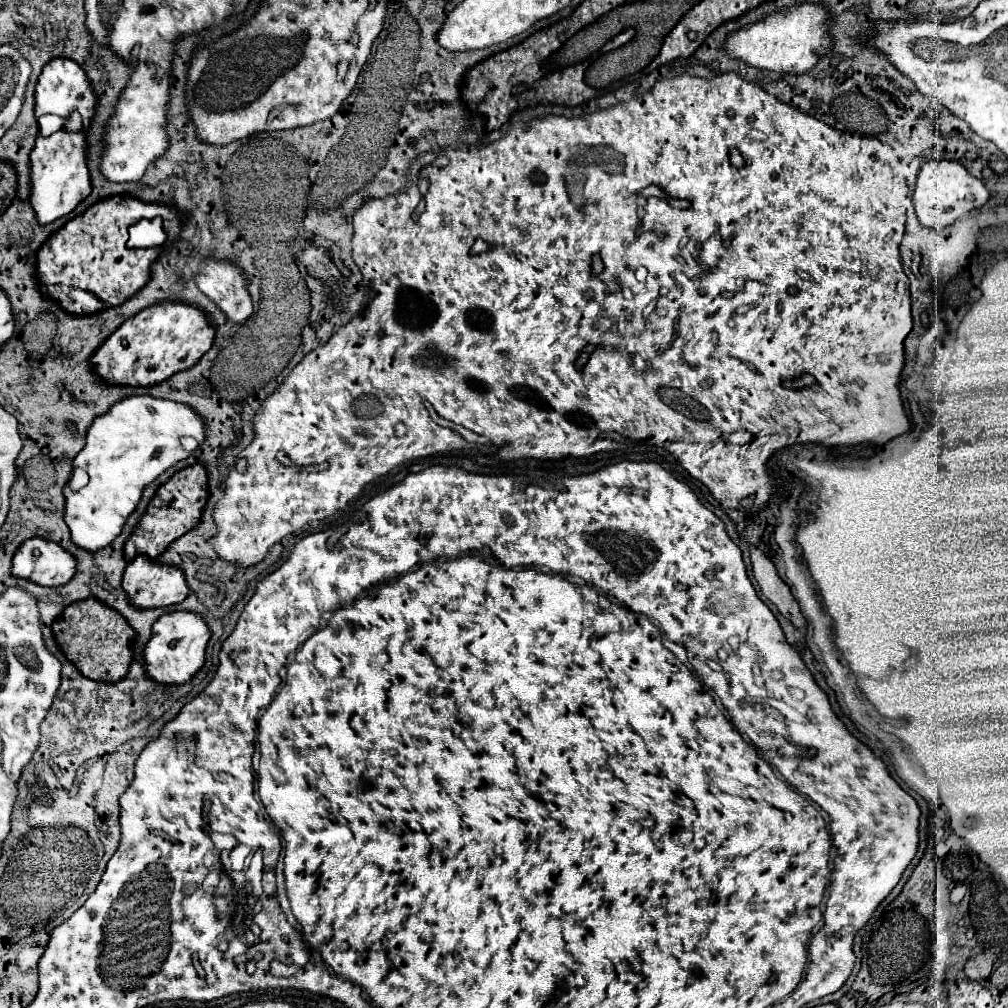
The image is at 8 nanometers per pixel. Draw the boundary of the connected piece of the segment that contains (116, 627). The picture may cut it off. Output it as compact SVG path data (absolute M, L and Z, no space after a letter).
M90 597L66 607L66 611L62 611L52 623L52 633L66 659L72 661L84 677L104 683L116 683L126 677L132 661L130 641L134 639L134 629L122 619L122 615L116 615L114 609L98 603L98 599Z

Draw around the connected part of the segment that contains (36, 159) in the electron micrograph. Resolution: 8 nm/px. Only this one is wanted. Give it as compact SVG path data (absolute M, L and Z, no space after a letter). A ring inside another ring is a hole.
M58 131L48 139L36 139L36 145L30 153L30 205L34 207L36 221L48 225L84 201L92 191L90 173L86 167L86 137L84 133L66 133Z

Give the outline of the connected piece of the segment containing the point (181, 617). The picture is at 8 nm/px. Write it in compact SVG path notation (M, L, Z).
M166 613L152 625L152 637L144 647L146 677L162 687L176 687L188 683L204 665L204 651L210 639L208 625L194 613Z

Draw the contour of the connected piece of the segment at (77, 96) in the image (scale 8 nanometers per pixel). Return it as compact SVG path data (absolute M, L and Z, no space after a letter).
M52 59L50 63L44 65L36 89L34 89L34 115L46 115L46 113L56 113L56 115L70 115L72 111L80 111L82 121L90 125L90 119L94 115L94 105L96 105L96 95L94 91L90 91L90 83L86 79L86 73L82 71L82 67L78 67L78 63L70 61L70 59Z

